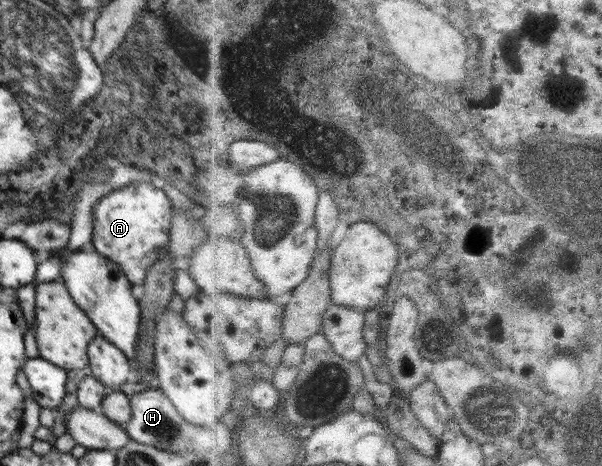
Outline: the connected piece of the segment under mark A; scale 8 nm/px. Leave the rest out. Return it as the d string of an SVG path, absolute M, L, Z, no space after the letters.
M130 182L127 186L116 188L114 184L111 190L103 197L93 209L93 238L92 243L94 249L101 254L102 257L108 258L121 267L125 278L132 285L144 285L145 277L148 270L156 264L162 253L170 249L170 239L174 230L172 229L172 202L163 189L155 183Z

